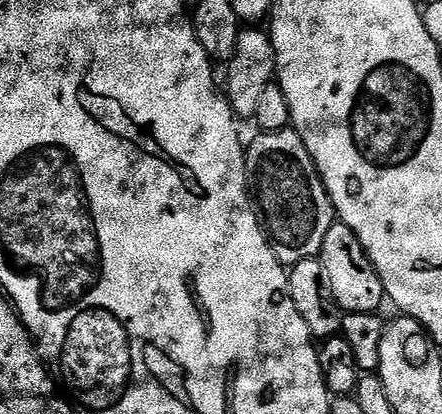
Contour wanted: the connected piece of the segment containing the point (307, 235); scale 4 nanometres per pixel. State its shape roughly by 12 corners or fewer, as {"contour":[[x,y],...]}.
{"contour":[[294,128],[245,149],[275,257],[318,258],[337,221]]}

